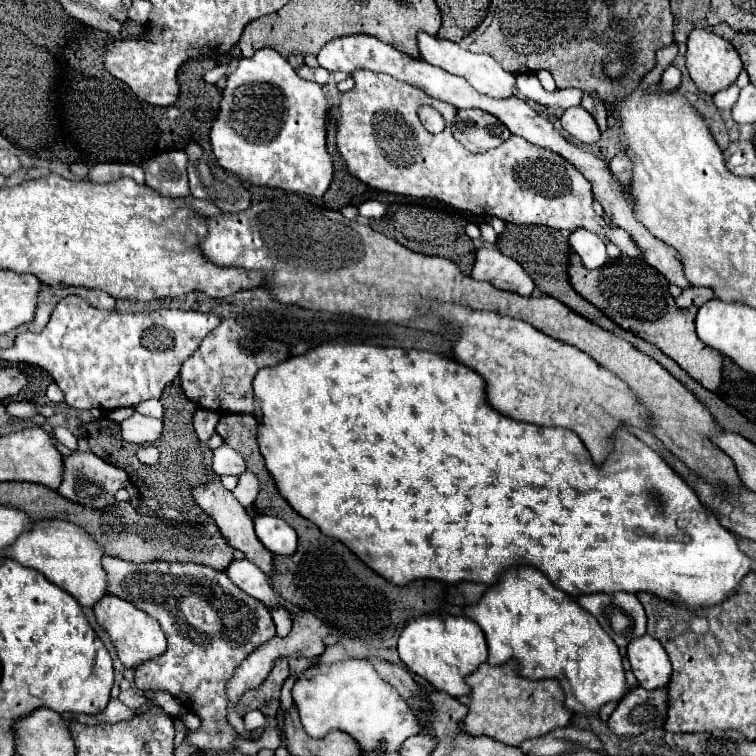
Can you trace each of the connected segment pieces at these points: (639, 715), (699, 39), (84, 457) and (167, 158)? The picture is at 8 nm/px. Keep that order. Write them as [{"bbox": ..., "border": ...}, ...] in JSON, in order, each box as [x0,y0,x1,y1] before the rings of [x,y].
[{"bbox":[608,687,666,735],"border":[[[634,687],[624,699],[620,699],[618,707],[608,719],[608,727],[616,735],[636,735],[644,733],[644,729],[664,727],[666,721],[666,689],[644,689]]]},{"bbox":[686,29,742,95],"border":[[[692,29],[688,35],[688,51],[686,51],[686,69],[692,77],[692,81],[702,89],[704,93],[714,95],[720,89],[726,89],[732,85],[742,71],[742,59],[736,49],[732,49],[732,43],[726,41],[724,37],[710,33],[706,29]]]},{"bbox":[58,451,130,509],"border":[[[76,451],[70,457],[64,457],[64,467],[66,467],[66,471],[64,471],[62,485],[58,487],[58,493],[62,497],[66,497],[68,501],[80,503],[80,505],[90,507],[90,509],[104,509],[104,507],[118,505],[118,501],[114,499],[114,493],[130,483],[128,475],[122,469],[102,461],[94,453],[80,453],[80,451]]]},{"bbox":[142,149,190,197],"border":[[[180,149],[158,153],[156,157],[142,161],[142,169],[146,173],[146,185],[168,197],[190,195],[186,161],[188,161],[186,153]]]}]

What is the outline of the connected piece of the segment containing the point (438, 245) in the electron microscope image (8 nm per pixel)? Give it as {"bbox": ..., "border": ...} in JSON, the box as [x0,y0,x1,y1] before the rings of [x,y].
{"bbox":[370,205,474,275],"border":[[[400,205],[394,211],[390,211],[388,215],[384,215],[382,219],[372,219],[370,227],[374,231],[384,233],[386,237],[392,237],[394,241],[398,241],[400,245],[424,253],[424,255],[440,255],[440,257],[448,257],[450,261],[454,261],[460,271],[464,275],[470,275],[472,265],[474,265],[474,243],[472,239],[464,233],[464,225],[468,221],[464,219],[464,215],[458,213],[450,213],[450,211],[434,211],[430,207],[420,207],[420,205]]]}

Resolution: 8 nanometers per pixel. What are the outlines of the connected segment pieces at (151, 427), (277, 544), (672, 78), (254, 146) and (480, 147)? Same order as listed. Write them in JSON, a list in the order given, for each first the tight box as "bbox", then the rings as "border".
[{"bbox":[120,411,160,445],"border":[[[134,411],[132,417],[120,423],[120,429],[122,429],[122,437],[130,443],[138,443],[138,445],[154,443],[160,437],[160,419]]]},{"bbox":[254,515,296,555],"border":[[[256,515],[254,529],[264,547],[274,555],[292,555],[296,551],[296,531],[284,519]]]},{"bbox":[656,65,682,91],"border":[[[670,65],[670,67],[664,71],[662,81],[658,83],[656,89],[660,89],[660,91],[672,91],[672,89],[676,89],[676,87],[680,85],[680,79],[682,79],[680,71],[678,71],[674,65]]]},{"bbox":[210,47,332,197],"border":[[[262,47],[252,57],[242,57],[236,71],[226,79],[220,111],[210,129],[216,161],[226,171],[252,185],[278,187],[292,193],[322,197],[332,181],[332,157],[326,151],[326,113],[328,97],[324,87],[314,81],[300,79],[286,57],[272,47]]]},{"bbox":[452,109,512,153],"border":[[[460,109],[452,123],[454,137],[472,153],[484,153],[502,145],[512,133],[494,115],[480,109]]]}]

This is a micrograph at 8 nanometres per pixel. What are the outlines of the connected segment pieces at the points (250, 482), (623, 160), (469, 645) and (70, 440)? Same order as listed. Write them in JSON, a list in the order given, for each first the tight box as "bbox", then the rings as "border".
[{"bbox":[232,471,258,509],"border":[[[244,471],[240,477],[238,477],[238,485],[232,489],[232,495],[248,509],[252,507],[252,503],[256,501],[256,495],[258,495],[258,479],[254,473],[250,471]]]},{"bbox":[610,151,632,185],"border":[[[624,151],[614,155],[614,159],[610,161],[610,171],[620,179],[622,185],[626,185],[632,179],[632,161]]]},{"bbox":[398,617,488,697],"border":[[[420,617],[404,627],[398,639],[398,653],[404,665],[416,675],[424,677],[434,689],[448,693],[450,697],[470,695],[470,687],[464,677],[472,675],[488,657],[488,645],[482,629],[466,617],[450,617],[446,621],[438,617]]]},{"bbox":[54,427,78,451],"border":[[[56,427],[56,429],[54,429],[54,437],[56,437],[62,445],[70,447],[72,451],[78,449],[78,439],[76,439],[76,437],[66,429],[66,427]]]}]

